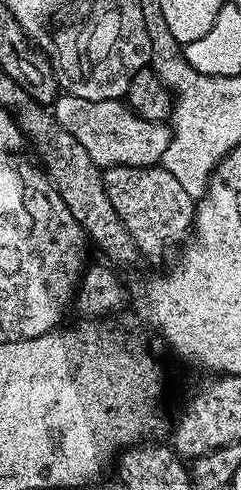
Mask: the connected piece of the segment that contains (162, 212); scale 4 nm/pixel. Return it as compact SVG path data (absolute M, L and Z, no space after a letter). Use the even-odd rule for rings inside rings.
M162 165L109 167L103 176L106 197L110 197L110 205L114 205L114 213L118 213L122 225L130 229L130 237L134 237L136 248L145 260L160 259L167 247L183 244L189 238L196 221L198 203L174 173Z

